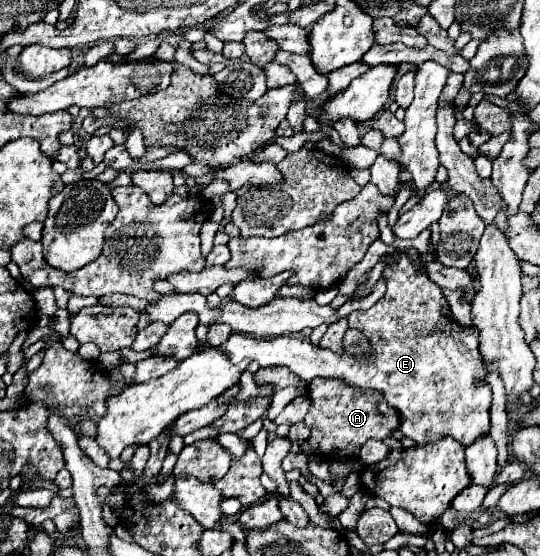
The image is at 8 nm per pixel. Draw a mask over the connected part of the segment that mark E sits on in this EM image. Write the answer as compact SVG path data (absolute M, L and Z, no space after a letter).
M405 253L395 257L395 263L385 269L383 277L387 279L385 297L377 301L369 311L357 311L347 317L349 327L359 329L371 341L371 357L353 359L347 353L338 355L328 349L313 347L309 339L289 335L273 339L255 339L251 335L233 333L229 341L223 343L219 349L223 349L223 353L227 353L235 363L239 363L241 359L253 359L259 363L259 367L289 367L291 373L295 373L299 379L307 383L311 383L315 377L333 377L343 379L349 385L361 389L379 391L391 407L401 411L401 431L405 433L405 437L413 439L419 445L439 441L441 437L453 437L461 445L469 445L477 437L489 433L489 405L491 405L489 385L475 387L475 383L483 381L487 375L479 353L477 329L459 325L441 313L441 307L447 305L445 297L441 295L441 289L435 283L431 283L421 269L417 271L417 267Z

